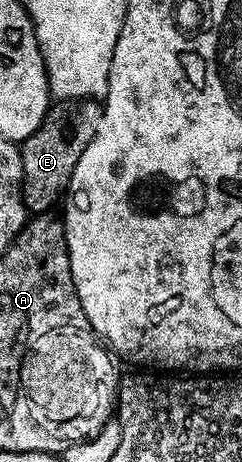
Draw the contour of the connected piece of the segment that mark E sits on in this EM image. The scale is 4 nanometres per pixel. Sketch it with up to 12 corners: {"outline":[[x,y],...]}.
{"outline":[[102,102],[50,104],[20,142],[30,214],[62,200]]}

